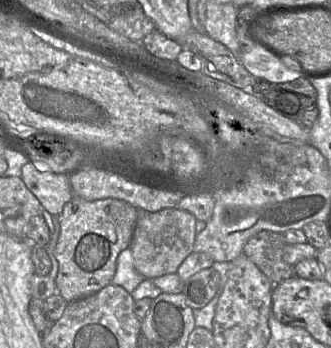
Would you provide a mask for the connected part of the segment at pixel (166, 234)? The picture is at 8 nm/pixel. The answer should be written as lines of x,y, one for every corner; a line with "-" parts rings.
178,208
140,213
131,241
134,267
146,279
176,273
183,261
194,251
196,217

